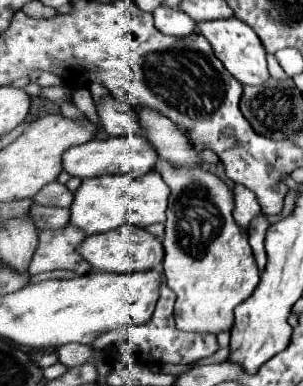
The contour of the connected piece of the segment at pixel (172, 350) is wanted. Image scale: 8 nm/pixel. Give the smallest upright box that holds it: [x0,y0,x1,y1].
[129,283,217,365]

